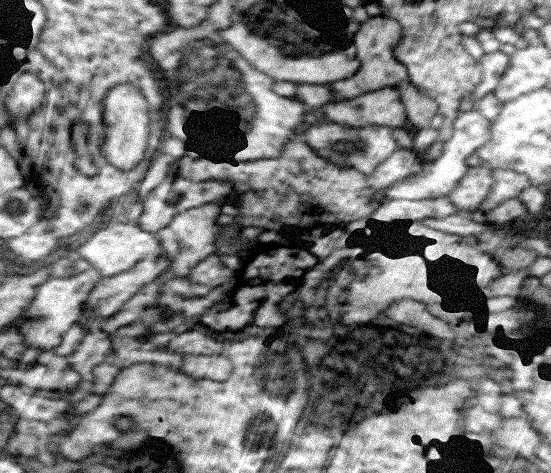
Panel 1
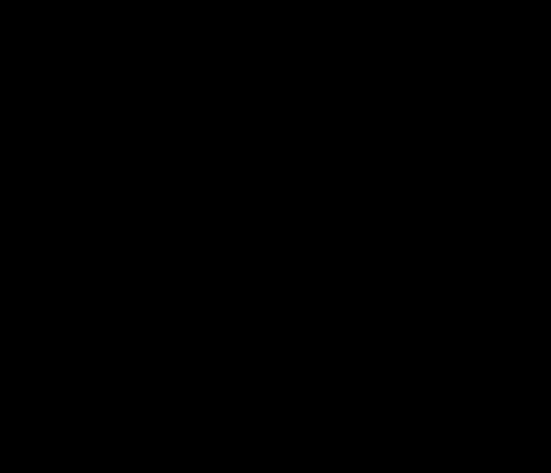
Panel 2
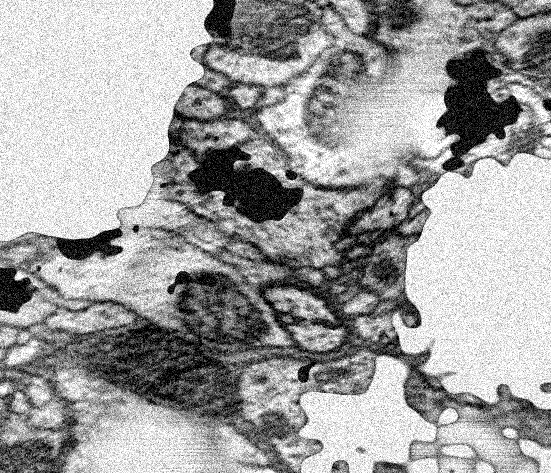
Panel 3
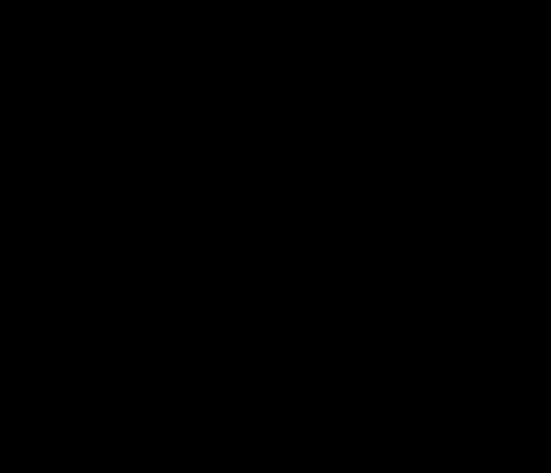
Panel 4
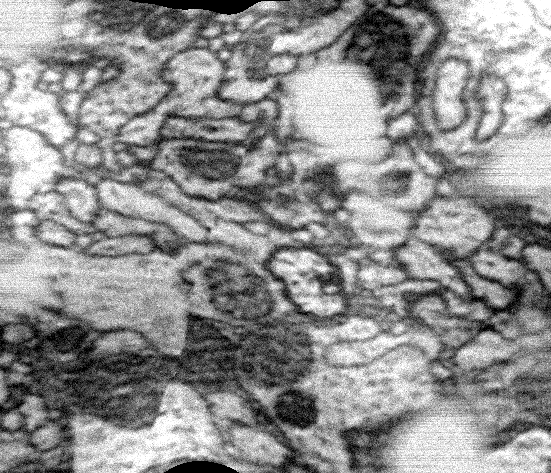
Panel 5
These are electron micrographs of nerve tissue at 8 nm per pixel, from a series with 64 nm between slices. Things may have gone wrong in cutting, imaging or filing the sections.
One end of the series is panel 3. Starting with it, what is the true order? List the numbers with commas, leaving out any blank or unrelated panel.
3, 1, 5

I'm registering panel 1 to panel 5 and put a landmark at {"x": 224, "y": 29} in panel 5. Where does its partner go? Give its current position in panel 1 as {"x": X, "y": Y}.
{"x": 352, "y": 0}

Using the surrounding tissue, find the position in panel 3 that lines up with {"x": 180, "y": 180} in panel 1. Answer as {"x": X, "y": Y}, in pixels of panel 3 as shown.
{"x": 384, "y": 191}

